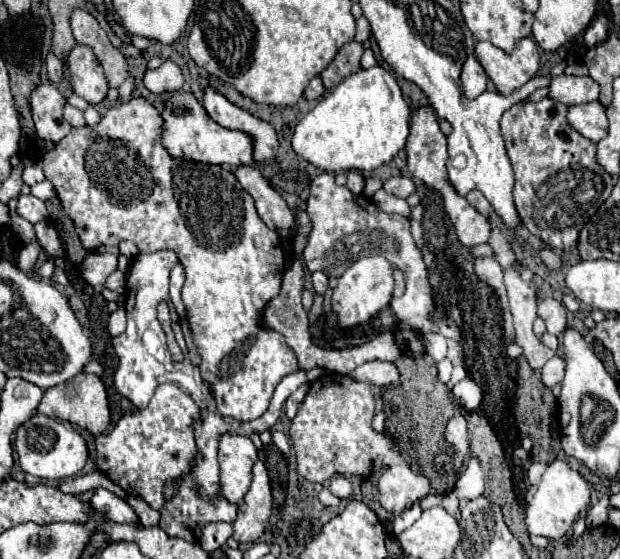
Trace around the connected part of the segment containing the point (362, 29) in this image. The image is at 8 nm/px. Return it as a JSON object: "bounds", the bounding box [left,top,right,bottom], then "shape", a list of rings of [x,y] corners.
{"bounds":[354,16,371,43],"shape":[[[361,16],[359,19],[356,20],[356,28],[357,33],[354,37],[355,41],[364,43],[370,38],[371,27],[368,20],[364,16]]]}

